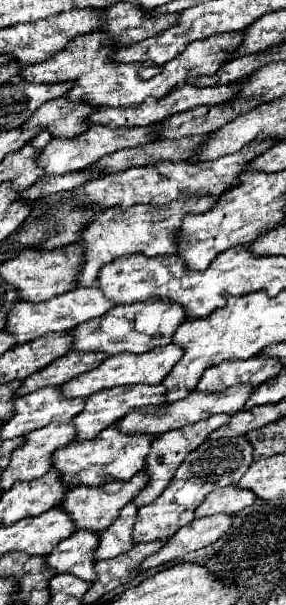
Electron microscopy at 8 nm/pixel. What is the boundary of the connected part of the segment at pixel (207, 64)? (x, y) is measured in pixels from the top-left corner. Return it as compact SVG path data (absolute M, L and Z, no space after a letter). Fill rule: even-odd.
M99 31L93 35L79 35L61 51L61 55L53 55L53 59L39 61L35 65L25 65L19 69L19 75L25 77L29 83L75 83L69 93L65 95L67 99L75 103L87 103L93 109L101 107L131 107L137 103L143 103L147 97L161 97L167 95L173 87L183 85L187 79L199 77L199 75L213 75L223 61L229 59L229 53L237 49L241 43L243 33L233 33L233 35L211 35L209 39L201 39L197 43L189 43L177 59L171 59L165 65L157 63L115 63L109 61L109 53L113 51L111 45L105 45ZM141 71L153 71L151 77L141 77Z

